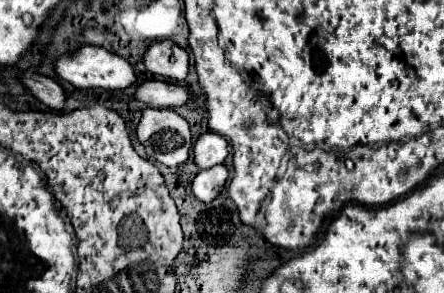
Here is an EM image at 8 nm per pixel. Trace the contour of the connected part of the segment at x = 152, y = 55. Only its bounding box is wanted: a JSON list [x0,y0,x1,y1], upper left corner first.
[145,39,189,81]

